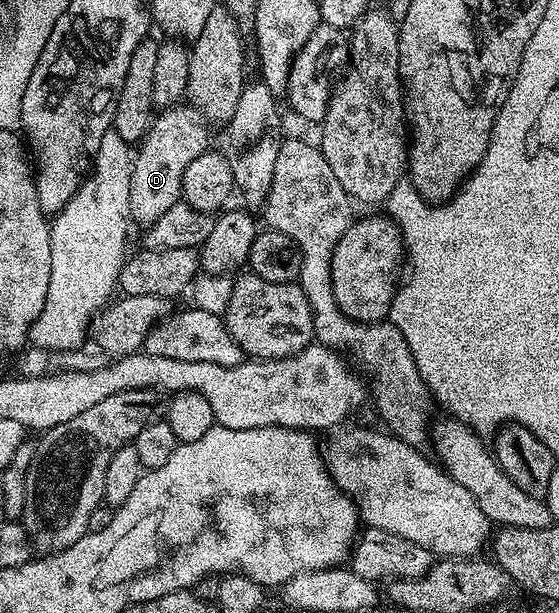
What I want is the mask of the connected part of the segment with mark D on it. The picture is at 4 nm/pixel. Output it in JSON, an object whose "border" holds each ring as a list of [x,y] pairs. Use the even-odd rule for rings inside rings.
{"border":[[[190,106],[164,108],[151,121],[151,129],[143,136],[133,156],[129,178],[129,210],[136,225],[157,222],[169,206],[180,203],[183,194],[185,166],[202,152],[208,151],[208,125]]]}

